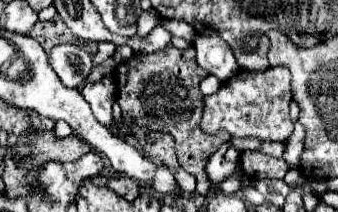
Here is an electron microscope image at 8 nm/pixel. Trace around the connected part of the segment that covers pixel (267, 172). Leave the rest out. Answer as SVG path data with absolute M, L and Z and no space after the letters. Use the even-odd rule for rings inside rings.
M256 151L242 153L242 167L252 179L284 179L290 170L283 158L275 158Z

